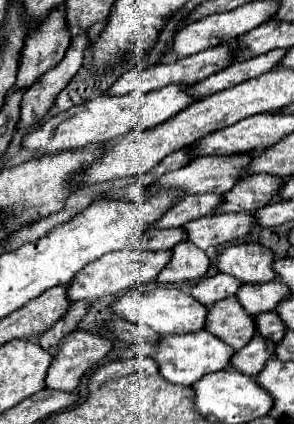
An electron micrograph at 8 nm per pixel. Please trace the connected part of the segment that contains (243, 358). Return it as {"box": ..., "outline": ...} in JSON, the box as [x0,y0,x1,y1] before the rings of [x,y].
{"box":[233,334,273,376],"outline":[[[257,334],[245,348],[241,348],[233,356],[233,366],[243,374],[257,376],[261,368],[265,368],[269,358],[273,358],[273,346],[267,338]]]}

